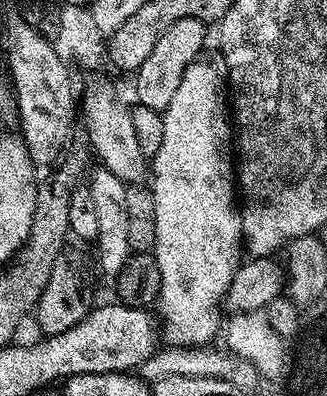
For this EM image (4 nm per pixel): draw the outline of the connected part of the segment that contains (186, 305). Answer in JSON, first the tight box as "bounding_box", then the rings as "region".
{"bounding_box":[152,50,244,347],"region":[[[207,50],[191,60],[184,69],[184,75],[180,77],[180,85],[177,86],[172,101],[162,112],[164,139],[152,157],[152,190],[156,201],[156,241],[152,248],[152,258],[156,264],[156,308],[158,307],[160,331],[165,342],[176,347],[204,347],[215,342],[214,334],[217,331],[219,334],[224,319],[220,308],[226,290],[230,288],[232,277],[244,259],[242,213],[236,198],[232,119],[228,114],[227,96],[226,99],[222,96],[225,91],[228,91],[228,76],[226,58],[222,54],[217,50]]]}

